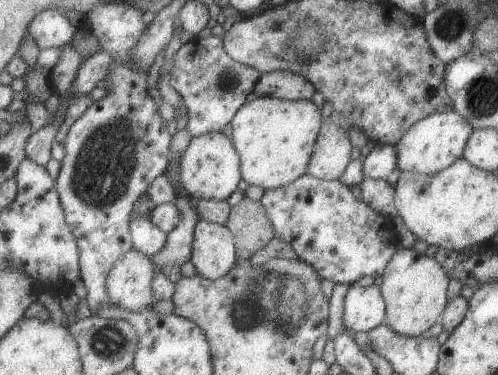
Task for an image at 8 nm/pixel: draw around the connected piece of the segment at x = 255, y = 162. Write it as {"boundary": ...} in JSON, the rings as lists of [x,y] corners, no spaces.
{"boundary":[[[259,96],[246,102],[231,122],[232,139],[242,160],[243,179],[249,185],[257,185],[269,190],[290,185],[303,175],[307,175],[324,122],[321,108],[315,102]]]}

